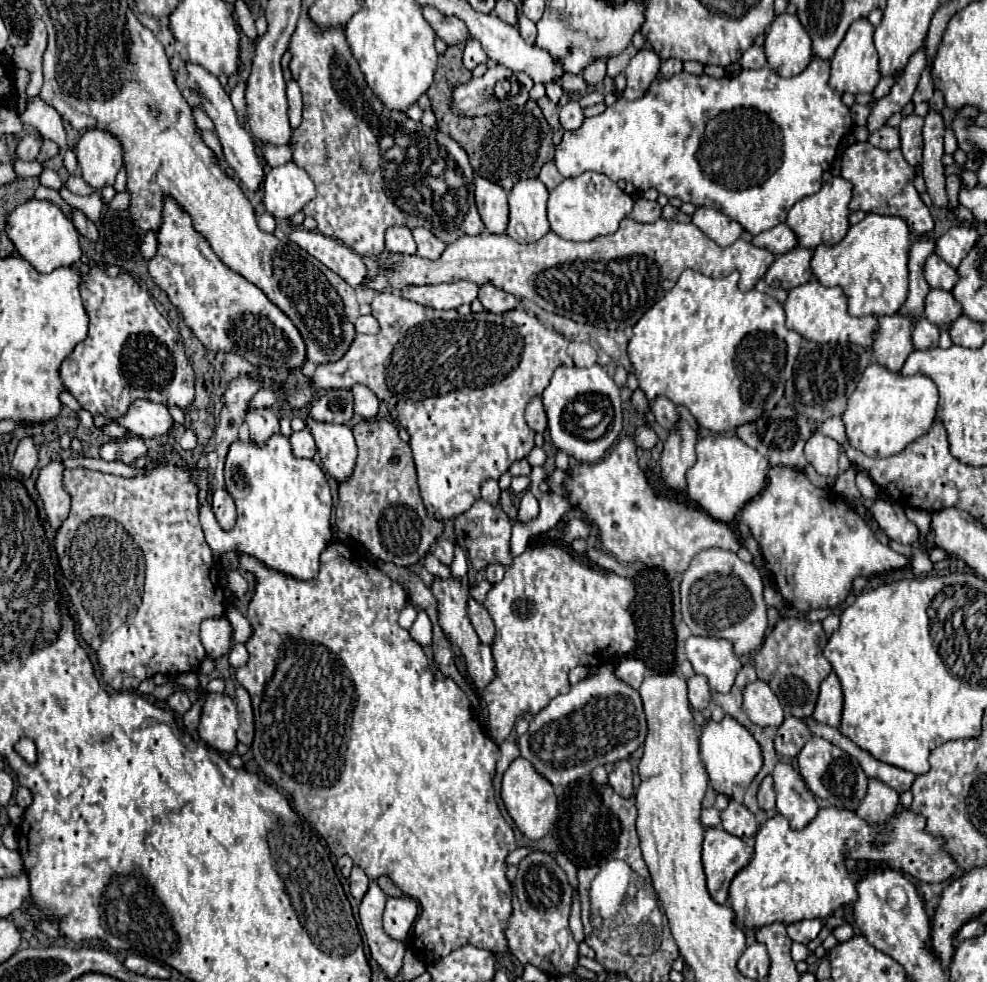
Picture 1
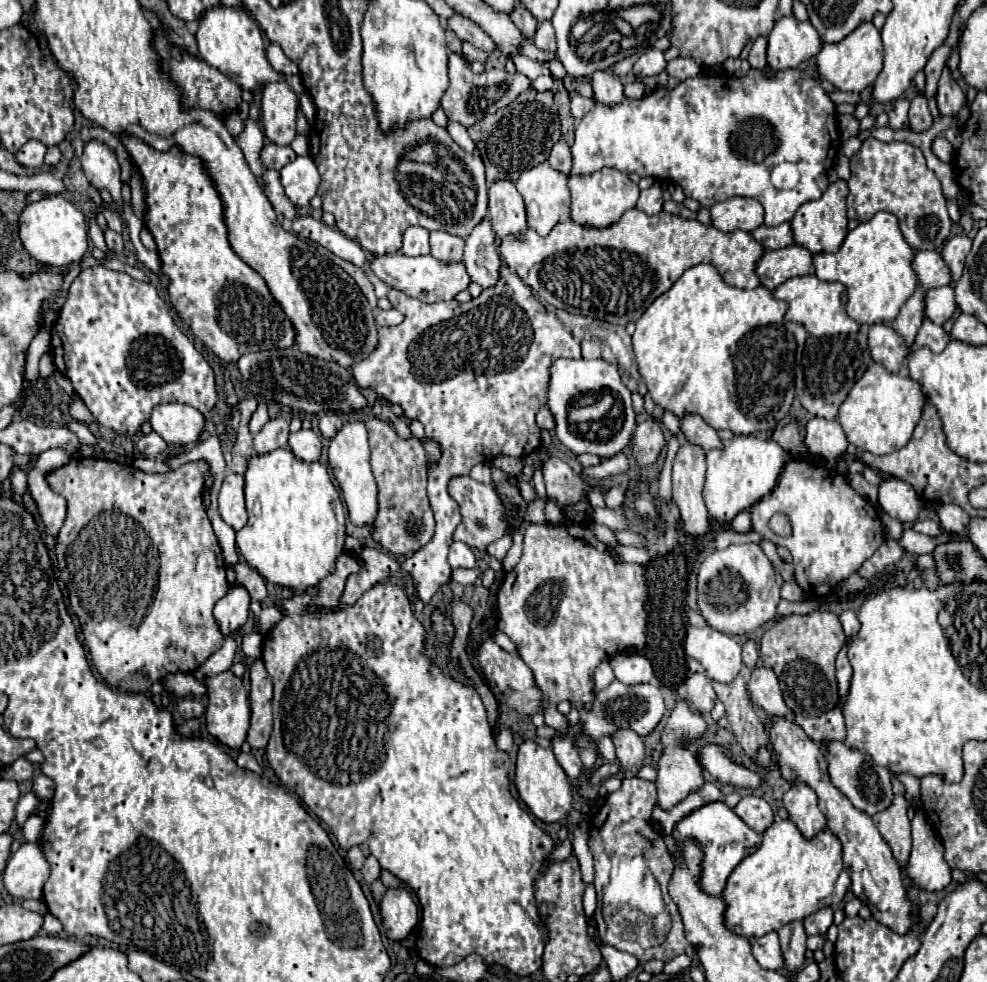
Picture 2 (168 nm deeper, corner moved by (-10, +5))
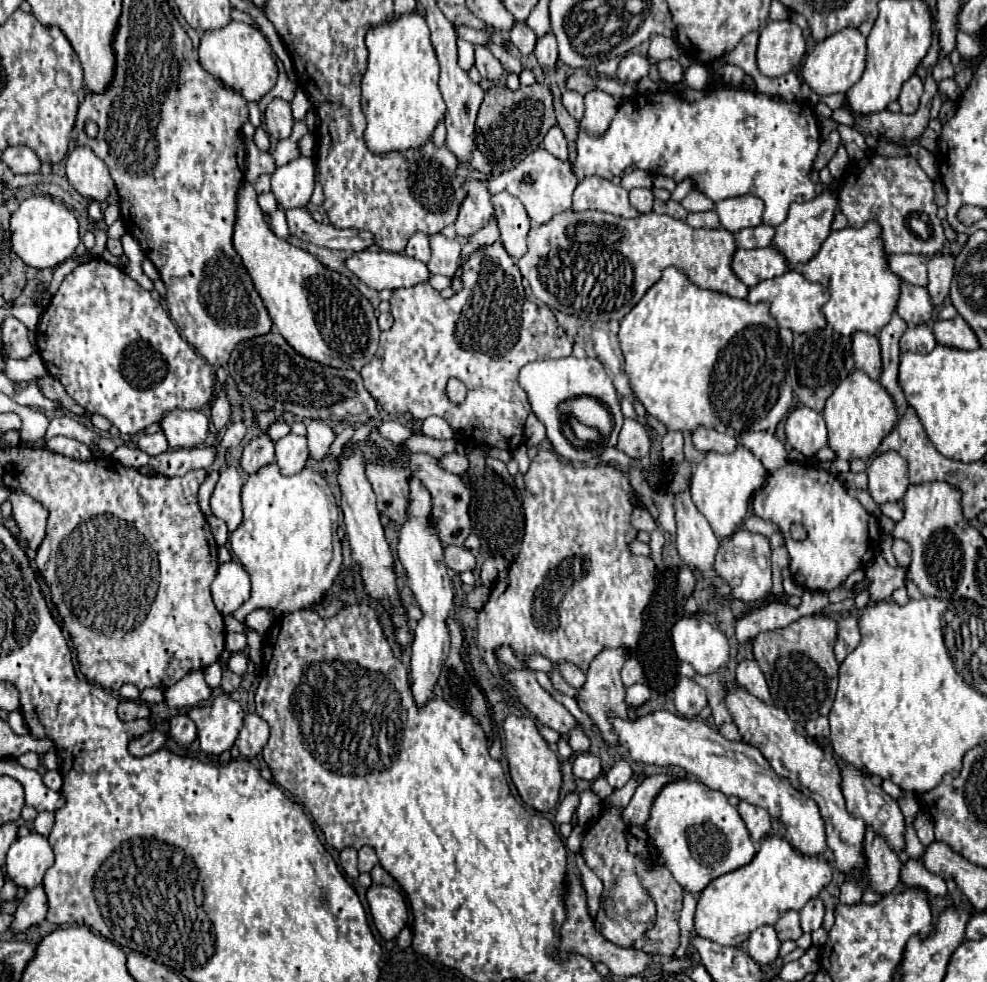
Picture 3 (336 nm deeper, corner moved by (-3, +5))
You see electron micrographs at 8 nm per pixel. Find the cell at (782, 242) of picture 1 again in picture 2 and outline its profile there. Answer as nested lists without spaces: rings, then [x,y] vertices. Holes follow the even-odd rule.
[[[784,222],[780,226],[768,228],[768,226],[760,226],[752,232],[752,236],[768,250],[778,250],[778,248],[786,248],[790,244],[794,244],[794,234],[790,228],[790,222]]]

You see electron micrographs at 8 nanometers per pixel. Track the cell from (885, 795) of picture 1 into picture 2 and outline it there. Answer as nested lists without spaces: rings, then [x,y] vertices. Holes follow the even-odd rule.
[[[894,794],[892,804],[886,810],[872,816],[876,828],[880,830],[882,838],[892,846],[892,852],[902,868],[908,862],[910,842],[912,842],[910,840],[910,820],[908,820],[906,810],[908,810],[908,802],[904,794]]]

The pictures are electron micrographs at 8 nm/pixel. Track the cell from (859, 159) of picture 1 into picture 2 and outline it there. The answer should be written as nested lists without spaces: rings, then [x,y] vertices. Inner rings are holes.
[[[876,138],[862,142],[860,152],[850,160],[852,172],[864,172],[862,176],[850,176],[848,180],[848,218],[866,222],[876,212],[886,210],[898,216],[900,230],[906,242],[914,250],[938,250],[944,246],[952,222],[946,212],[946,198],[942,194],[940,180],[926,168],[926,160],[920,148],[908,142],[884,144]]]

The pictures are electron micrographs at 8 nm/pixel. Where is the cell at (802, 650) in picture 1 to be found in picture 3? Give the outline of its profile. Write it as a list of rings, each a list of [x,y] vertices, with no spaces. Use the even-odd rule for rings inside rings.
[[[807,616],[779,630],[759,632],[749,642],[755,660],[767,678],[773,704],[783,708],[793,722],[803,724],[827,716],[833,706],[839,672],[839,662],[833,654],[837,632],[839,624],[833,618]]]

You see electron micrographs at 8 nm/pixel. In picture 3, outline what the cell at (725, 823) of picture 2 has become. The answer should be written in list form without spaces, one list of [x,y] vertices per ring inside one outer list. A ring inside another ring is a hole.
[[[691,774],[667,782],[653,798],[647,834],[665,860],[663,866],[693,896],[699,896],[711,880],[747,866],[757,854],[757,844],[751,840],[737,808],[729,804],[727,796],[709,790]]]

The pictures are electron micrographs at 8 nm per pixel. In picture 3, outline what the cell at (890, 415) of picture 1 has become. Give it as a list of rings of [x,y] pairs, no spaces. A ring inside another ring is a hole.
[[[853,370],[827,398],[823,408],[823,418],[829,430],[827,446],[835,452],[837,458],[845,460],[869,460],[873,452],[879,448],[881,440],[897,426],[897,412],[893,398],[881,388],[877,380],[869,380],[865,372]]]

